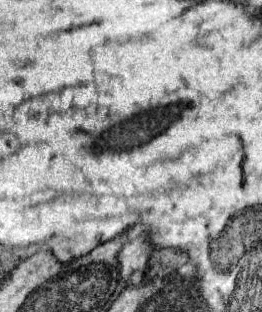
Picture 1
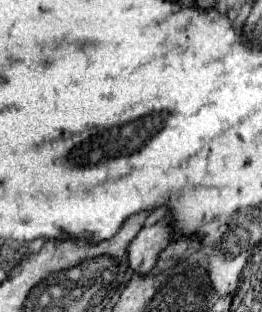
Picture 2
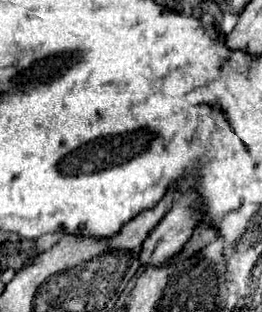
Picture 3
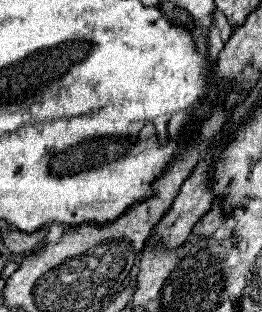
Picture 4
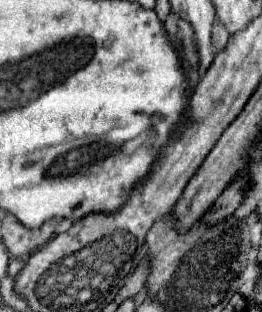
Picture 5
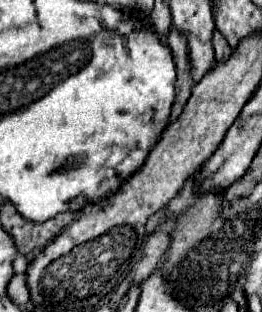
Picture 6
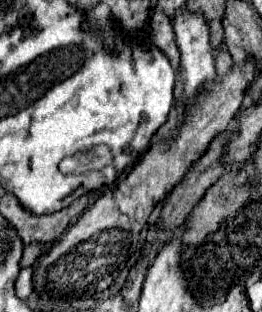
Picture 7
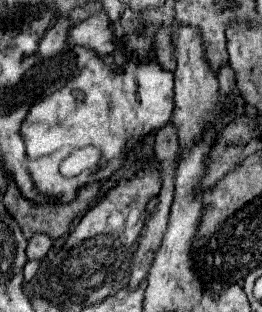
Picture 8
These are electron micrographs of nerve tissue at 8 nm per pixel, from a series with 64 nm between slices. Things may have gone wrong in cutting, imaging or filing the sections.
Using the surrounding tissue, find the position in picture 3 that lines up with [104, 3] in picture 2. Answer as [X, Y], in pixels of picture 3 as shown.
[99, 0]

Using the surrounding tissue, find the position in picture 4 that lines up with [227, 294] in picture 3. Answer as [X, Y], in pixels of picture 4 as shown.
[222, 291]

